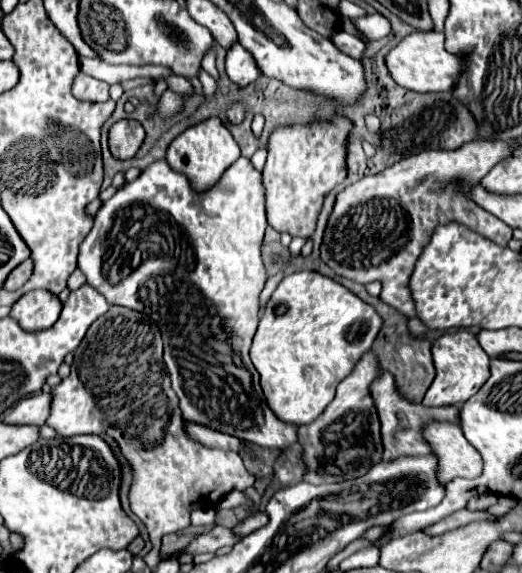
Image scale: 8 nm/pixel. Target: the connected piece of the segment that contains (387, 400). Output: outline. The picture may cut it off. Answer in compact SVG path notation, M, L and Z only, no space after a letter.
M381 369L379 377L371 383L369 387L369 395L373 397L375 409L379 413L379 421L381 421L381 437L383 437L383 459L385 461L393 461L393 457L405 457L405 455L429 455L431 447L427 445L427 441L421 437L421 427L427 421L451 421L457 423L459 421L459 409L457 407L423 407L423 405L413 405L409 403L397 389L393 375L385 369Z

